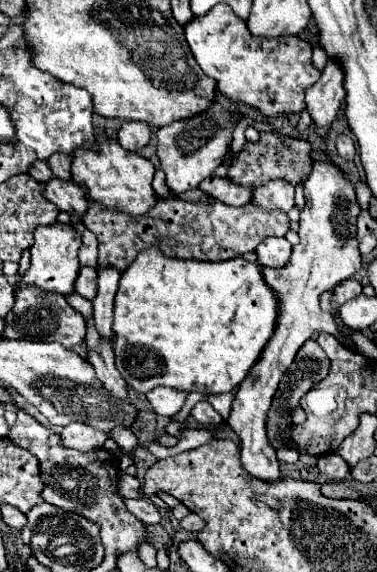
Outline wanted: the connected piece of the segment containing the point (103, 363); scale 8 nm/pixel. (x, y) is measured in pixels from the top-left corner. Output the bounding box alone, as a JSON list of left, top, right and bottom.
[86,320,128,400]

